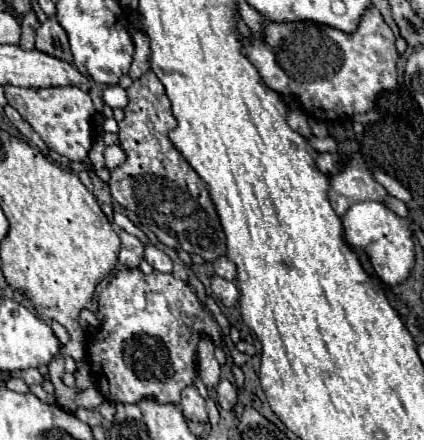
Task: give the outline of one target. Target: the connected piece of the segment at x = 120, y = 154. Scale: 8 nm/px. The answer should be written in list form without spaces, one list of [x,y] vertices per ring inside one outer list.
[[[107,146],[103,156],[105,156],[105,166],[111,168],[111,170],[125,160],[125,152],[119,146]]]

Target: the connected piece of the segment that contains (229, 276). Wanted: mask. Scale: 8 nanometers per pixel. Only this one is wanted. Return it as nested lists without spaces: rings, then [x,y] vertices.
[[[219,256],[213,262],[213,268],[215,268],[215,274],[225,278],[225,280],[235,280],[237,278],[237,268],[235,268],[235,264],[227,256]]]

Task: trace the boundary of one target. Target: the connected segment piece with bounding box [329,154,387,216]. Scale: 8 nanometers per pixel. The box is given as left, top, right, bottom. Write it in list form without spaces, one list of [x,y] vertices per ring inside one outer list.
[[[355,154],[339,174],[331,176],[329,200],[337,216],[343,216],[359,200],[385,202],[385,198],[387,190],[373,180],[361,154]]]

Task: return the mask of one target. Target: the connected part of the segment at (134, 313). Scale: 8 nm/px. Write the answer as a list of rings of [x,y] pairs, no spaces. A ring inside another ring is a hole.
[[[121,266],[103,282],[97,310],[105,316],[105,322],[99,330],[95,330],[93,340],[89,340],[91,344],[87,348],[87,360],[93,368],[99,392],[109,402],[137,404],[145,398],[151,398],[157,404],[179,404],[181,390],[193,384],[193,376],[197,372],[195,360],[199,338],[209,336],[213,342],[221,340],[221,330],[213,314],[197,300],[187,282],[175,278],[173,274],[143,274],[139,268],[129,270]]]

